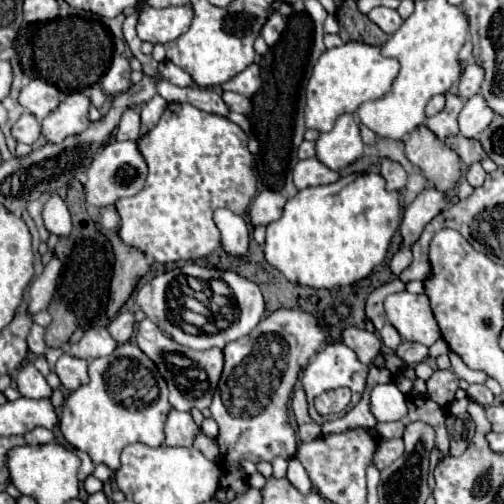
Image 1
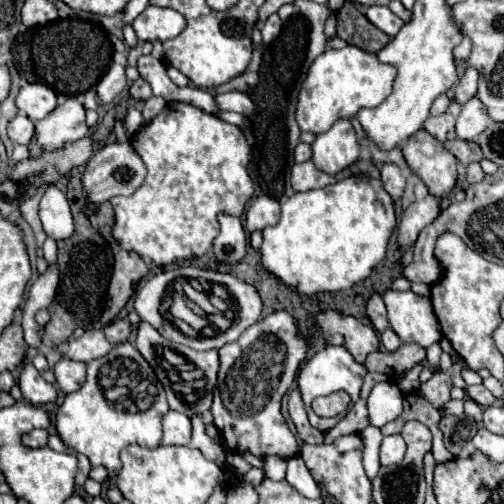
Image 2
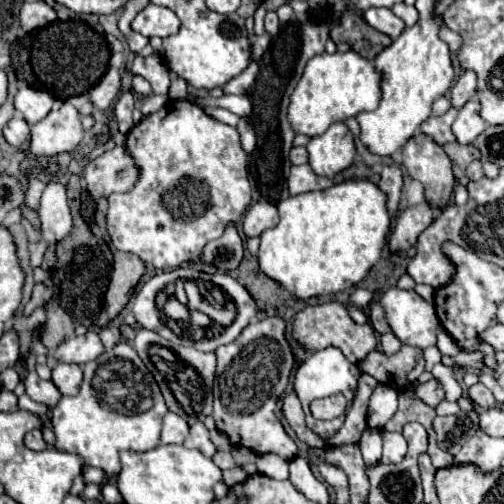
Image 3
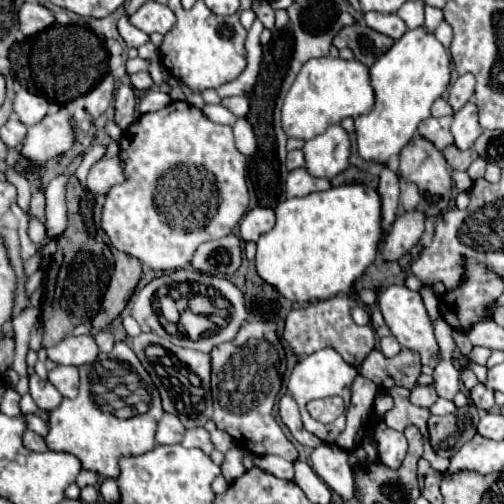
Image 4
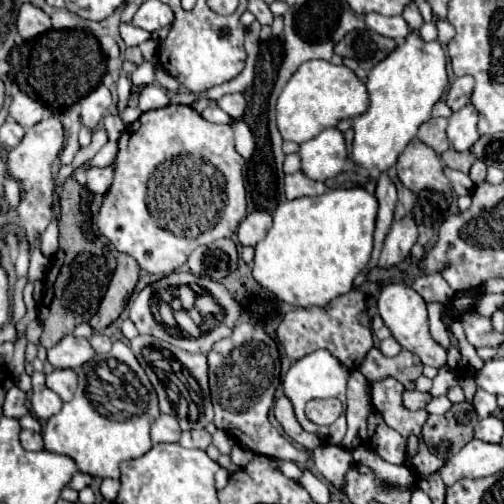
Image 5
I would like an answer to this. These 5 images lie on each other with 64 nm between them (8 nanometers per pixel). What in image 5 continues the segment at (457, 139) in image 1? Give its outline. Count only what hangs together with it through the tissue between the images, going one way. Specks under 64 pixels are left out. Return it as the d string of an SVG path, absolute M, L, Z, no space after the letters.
M450 148L448 152L442 154L442 160L444 160L444 164L446 164L448 168L460 170L460 172L468 174L470 168L472 168L472 164L474 164L474 160L476 160L476 156L472 156L470 150L468 150L468 152L456 152L456 150Z

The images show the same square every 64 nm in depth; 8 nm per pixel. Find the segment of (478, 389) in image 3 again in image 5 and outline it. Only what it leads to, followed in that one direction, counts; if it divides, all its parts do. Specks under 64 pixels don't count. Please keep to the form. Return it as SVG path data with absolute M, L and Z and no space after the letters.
M478 390L478 392L476 392L476 396L474 396L474 400L472 400L472 406L476 408L476 412L478 412L480 418L492 416L494 410L498 408L496 396L494 396L494 394L488 394L488 392L484 392L484 390Z

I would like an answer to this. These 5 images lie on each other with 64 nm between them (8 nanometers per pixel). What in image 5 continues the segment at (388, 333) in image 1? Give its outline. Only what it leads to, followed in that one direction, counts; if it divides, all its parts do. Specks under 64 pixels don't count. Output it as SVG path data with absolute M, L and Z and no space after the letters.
M392 336L380 342L380 352L382 352L384 356L396 356L400 350L402 350L402 346L400 346Z

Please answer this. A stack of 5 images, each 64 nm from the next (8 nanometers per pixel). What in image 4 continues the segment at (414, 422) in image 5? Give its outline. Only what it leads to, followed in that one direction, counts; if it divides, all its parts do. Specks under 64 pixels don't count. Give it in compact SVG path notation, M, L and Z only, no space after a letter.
M390 386L382 388L380 394L388 394L394 400L394 406L384 414L384 422L388 428L404 432L406 426L416 426L424 440L428 442L428 430L426 430L426 420L430 418L428 408L416 408L414 404L408 402L408 390L402 386Z

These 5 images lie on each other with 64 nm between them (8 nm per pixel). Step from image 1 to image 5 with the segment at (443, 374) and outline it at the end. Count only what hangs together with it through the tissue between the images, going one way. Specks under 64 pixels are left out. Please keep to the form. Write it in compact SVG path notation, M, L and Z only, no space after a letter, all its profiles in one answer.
M418 390L404 392L404 394L402 394L402 404L404 404L408 410L420 410L420 408L424 408L430 400L432 400L430 394L424 394L424 392L418 392Z

